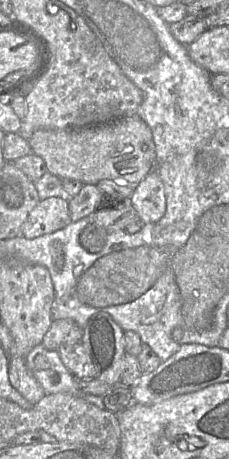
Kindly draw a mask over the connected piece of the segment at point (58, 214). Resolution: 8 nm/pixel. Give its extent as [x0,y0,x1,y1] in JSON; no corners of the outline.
[20,197,70,239]

